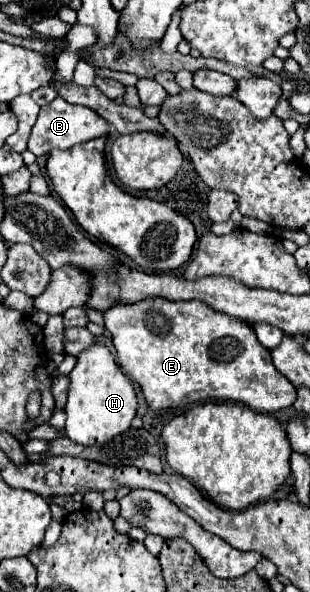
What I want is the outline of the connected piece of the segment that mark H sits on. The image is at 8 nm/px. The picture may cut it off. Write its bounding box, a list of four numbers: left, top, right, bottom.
[65,343,137,445]

